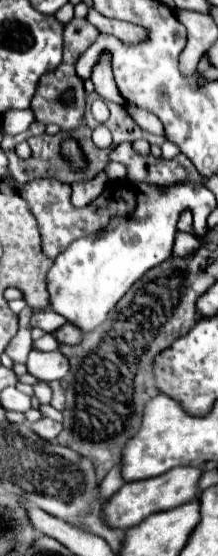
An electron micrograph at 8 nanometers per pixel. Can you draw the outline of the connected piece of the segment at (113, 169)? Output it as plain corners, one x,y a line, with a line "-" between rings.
110,162
105,169
105,173
110,181
121,181
127,176
127,168
121,163

